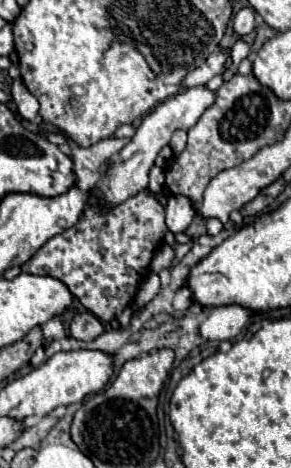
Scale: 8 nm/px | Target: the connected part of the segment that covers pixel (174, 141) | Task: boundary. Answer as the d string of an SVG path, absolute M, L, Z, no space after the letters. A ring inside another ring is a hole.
M175 131L175 133L173 133L169 147L173 149L175 155L179 155L179 153L185 149L185 141L187 141L187 133L185 133L185 131Z

